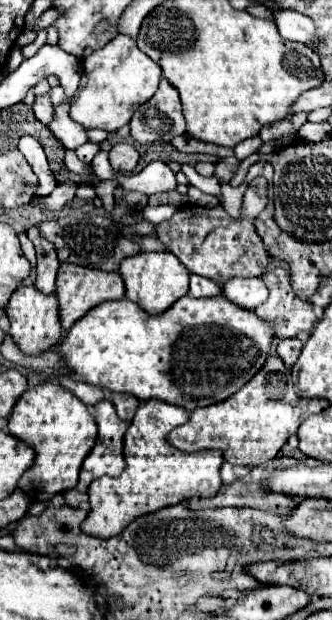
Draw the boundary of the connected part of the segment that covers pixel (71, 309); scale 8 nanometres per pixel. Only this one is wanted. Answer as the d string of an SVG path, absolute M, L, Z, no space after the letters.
M61 263L57 273L57 301L59 301L59 315L61 325L67 331L77 319L81 319L91 307L109 301L109 299L123 299L125 297L125 285L119 273L107 273L99 269L89 269L73 263Z

